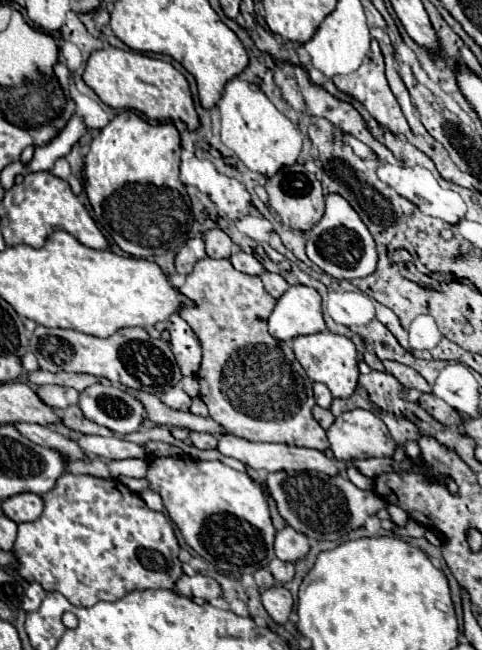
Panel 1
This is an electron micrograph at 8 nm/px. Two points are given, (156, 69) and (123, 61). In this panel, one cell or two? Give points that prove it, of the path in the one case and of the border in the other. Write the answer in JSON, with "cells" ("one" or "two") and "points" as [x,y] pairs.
{"cells":"one","points":[[123,56]]}

